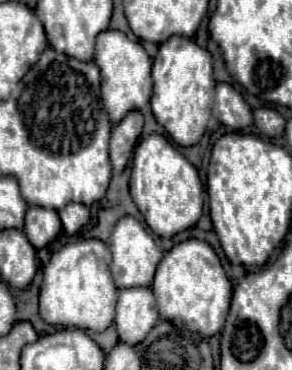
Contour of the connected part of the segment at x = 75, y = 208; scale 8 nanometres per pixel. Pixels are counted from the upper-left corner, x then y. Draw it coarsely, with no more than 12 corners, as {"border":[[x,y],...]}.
{"border":[[70,202],[58,214],[74,236],[90,222],[90,208]]}

